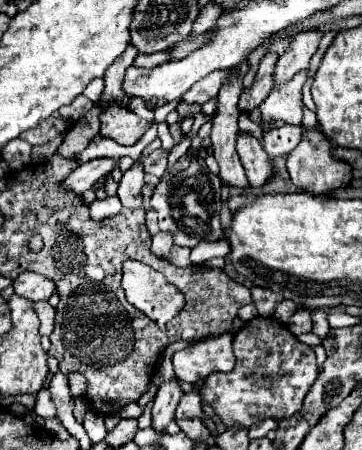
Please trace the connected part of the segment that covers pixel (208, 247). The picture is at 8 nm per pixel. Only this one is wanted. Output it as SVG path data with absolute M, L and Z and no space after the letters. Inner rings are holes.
M224 235L220 241L201 241L192 249L190 261L192 261L192 265L202 265L204 261L208 261L212 257L226 257L228 253L230 253L230 243Z

